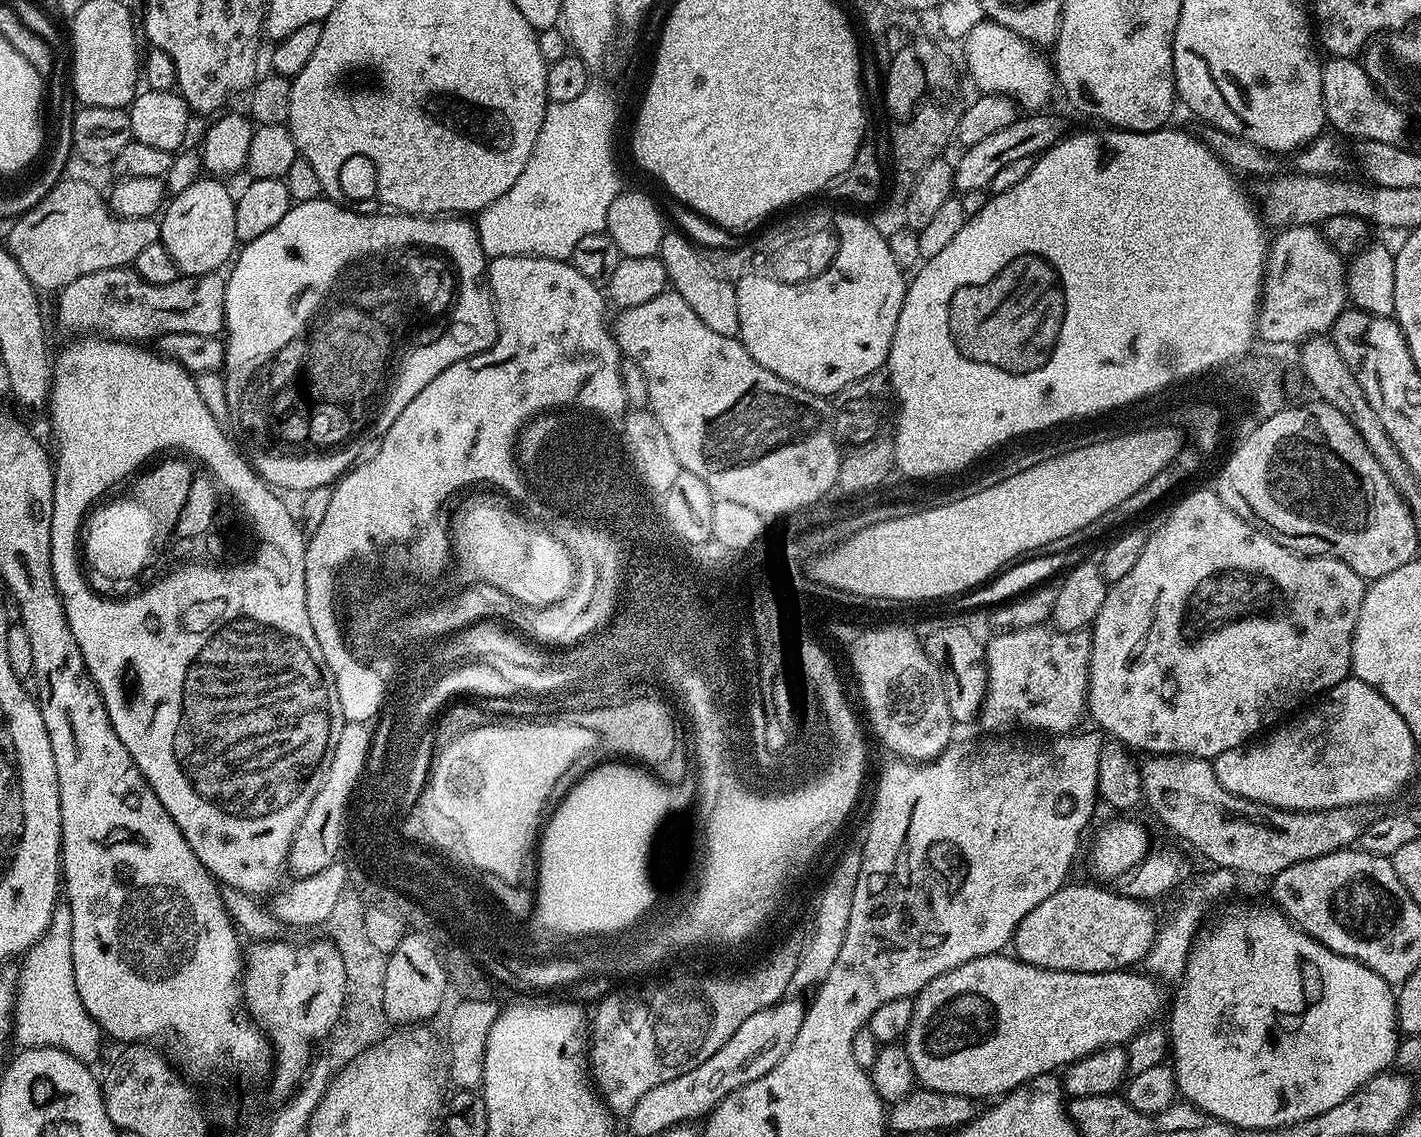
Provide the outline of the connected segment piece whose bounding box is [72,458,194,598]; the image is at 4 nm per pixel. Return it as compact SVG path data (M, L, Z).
M176 458L180 460L166 460L158 465L156 465L152 470L147 469L146 471L143 471L142 473L139 473L134 479L134 484L131 486L130 490L125 494L125 496L122 496L120 498L116 498L112 501L110 501L108 504L104 505L104 502L99 503L98 505L95 505L93 509L89 511L88 516L85 517L85 522L83 526L81 527L81 533L79 538L79 544L77 547L72 549L72 556L74 558L78 558L82 562L85 562L85 565L88 567L90 566L91 570L94 572L96 578L92 580L93 589L97 593L104 593L107 597L110 598L123 598L127 595L135 595L138 590L138 585L136 585L136 582L140 576L140 572L154 566L157 564L160 556L156 551L158 551L162 544L165 542L165 544L169 541L169 538L174 533L174 528L178 522L179 514L186 502L186 498L188 498L188 492L190 492L190 486L191 482L194 477L194 470L191 470L191 468L182 460L182 458Z

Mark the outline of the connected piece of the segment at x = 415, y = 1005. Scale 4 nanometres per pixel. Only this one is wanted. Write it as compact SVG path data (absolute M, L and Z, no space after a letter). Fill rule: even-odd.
M409 931L402 942L387 953L387 959L382 991L386 1020L396 1026L420 1026L428 1022L431 1016L435 1017L442 1006L449 971L436 953L432 941L420 932Z

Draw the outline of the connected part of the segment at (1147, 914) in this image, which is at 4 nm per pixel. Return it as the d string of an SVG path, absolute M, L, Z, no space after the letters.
M1065 883L1046 902L1038 902L1018 922L1011 943L1016 959L1059 972L1118 972L1139 965L1158 929L1153 905L1131 894L1119 896L1099 883L1072 883Z

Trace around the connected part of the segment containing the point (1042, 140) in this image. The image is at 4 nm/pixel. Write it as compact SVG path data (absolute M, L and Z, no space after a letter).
M1024 114L1010 126L1002 126L1002 130L995 134L989 134L982 138L982 142L974 142L974 146L964 148L961 156L954 160L952 170L952 183L955 191L960 192L980 192L991 185L994 174L1002 170L1009 162L1015 162L1018 158L1037 157L1041 152L1047 152L1052 145L1057 144L1065 135L1066 129L1060 120L1055 120L1048 114Z

